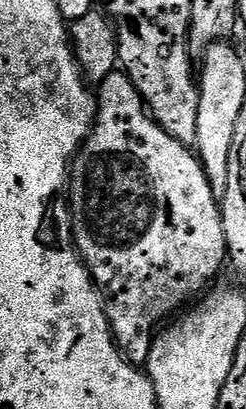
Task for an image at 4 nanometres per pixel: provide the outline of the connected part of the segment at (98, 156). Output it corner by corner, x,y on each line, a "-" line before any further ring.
114,72
108,74
99,83
98,90
101,91
96,91
95,94
97,121
93,123
93,129
89,131
89,135
81,143
81,149
77,151
71,163
71,173
67,183
67,205
73,223
73,244
81,256
81,261
85,263
85,267
92,274
93,283
100,290
102,298
105,299
105,315
113,333
113,341
117,343
119,352
128,362
132,362
134,366
141,368
148,363
149,353
153,347
153,339
158,333
159,327
166,321
164,318
168,314
174,313
173,315
176,315
182,307
192,303
210,285
208,282
220,272
221,266
223,270
226,265
227,255
225,252
225,237
223,236
223,220
221,219
219,200
213,194
211,184
205,175
205,169
201,167
201,161
197,159
196,153
179,140
175,140
175,136
168,134
153,119
148,106
143,100
143,96
135,88
133,81
123,72

